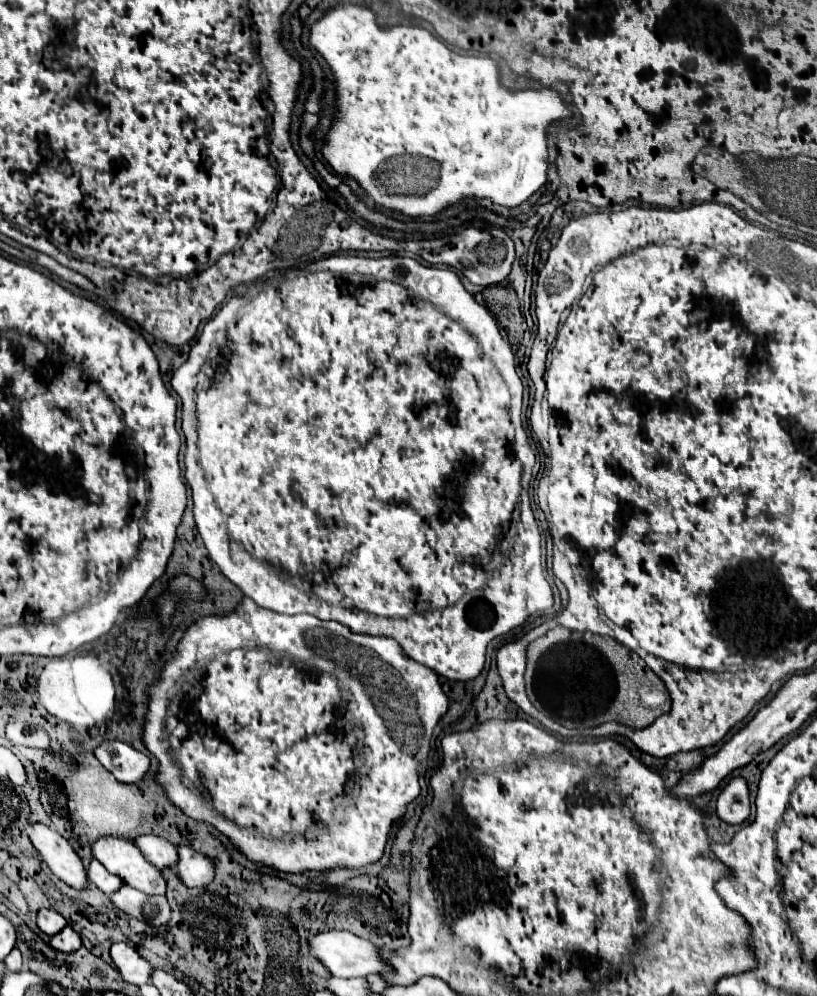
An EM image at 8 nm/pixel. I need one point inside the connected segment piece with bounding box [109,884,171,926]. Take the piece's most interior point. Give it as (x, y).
(154, 910)

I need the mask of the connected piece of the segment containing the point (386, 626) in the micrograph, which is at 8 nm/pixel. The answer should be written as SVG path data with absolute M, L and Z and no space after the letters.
M350 254L329 256L327 260L307 264L303 270L290 270L292 272L265 282L251 284L245 296L235 294L205 324L187 362L179 366L171 378L171 388L183 402L181 428L187 438L185 478L193 490L195 522L209 558L219 566L225 578L263 608L283 614L311 614L319 620L341 622L353 632L393 638L409 658L435 670L439 676L449 680L473 680L483 670L485 650L493 638L521 626L531 614L543 612L555 602L541 568L539 528L529 497L536 458L528 435L524 427L521 428L524 387L515 368L511 344L501 336L486 306L475 302L459 276L449 268L425 266L411 257L393 254L379 259Z

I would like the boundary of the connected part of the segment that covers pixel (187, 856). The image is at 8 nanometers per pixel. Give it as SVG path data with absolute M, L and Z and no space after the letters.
M179 846L177 854L179 862L175 874L187 888L201 888L213 880L213 862L207 856L185 846Z

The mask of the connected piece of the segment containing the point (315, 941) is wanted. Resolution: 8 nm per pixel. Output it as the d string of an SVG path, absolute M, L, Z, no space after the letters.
M329 930L329 932L315 934L313 938L309 938L309 954L317 962L321 962L331 972L331 976L339 976L339 978L367 976L367 974L379 974L391 970L391 966L379 958L379 948L375 948L369 940L363 940L351 932Z

